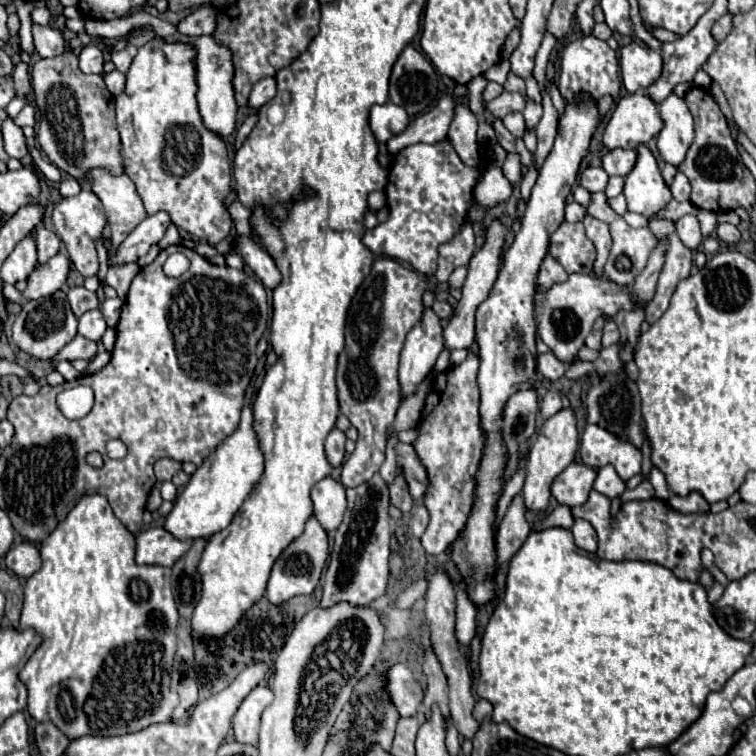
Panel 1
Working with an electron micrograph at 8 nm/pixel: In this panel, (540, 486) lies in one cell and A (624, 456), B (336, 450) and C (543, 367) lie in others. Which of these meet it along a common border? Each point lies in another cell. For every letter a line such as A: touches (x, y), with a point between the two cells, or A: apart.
A: touches (579, 443)
B: apart
C: apart

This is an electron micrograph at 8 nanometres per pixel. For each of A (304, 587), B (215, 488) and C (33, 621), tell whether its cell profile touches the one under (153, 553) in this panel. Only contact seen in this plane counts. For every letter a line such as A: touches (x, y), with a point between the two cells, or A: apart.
A: apart
B: touches (173, 534)
C: touches (146, 564)

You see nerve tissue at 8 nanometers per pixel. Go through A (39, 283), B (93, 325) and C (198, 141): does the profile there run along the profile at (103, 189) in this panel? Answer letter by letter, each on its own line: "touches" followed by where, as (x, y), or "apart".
A: apart
B: apart
C: touches (137, 192)

